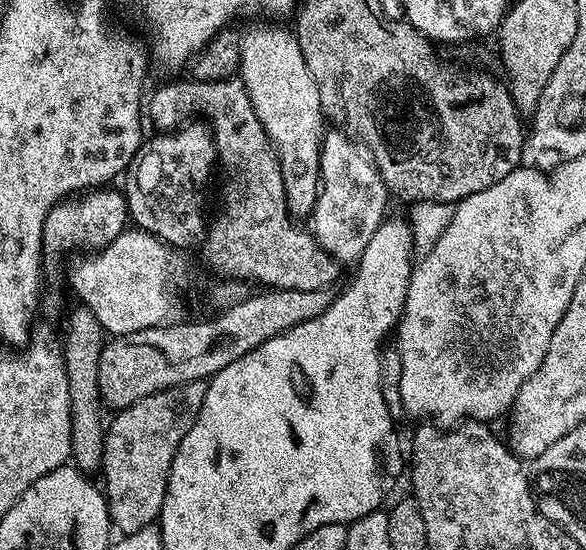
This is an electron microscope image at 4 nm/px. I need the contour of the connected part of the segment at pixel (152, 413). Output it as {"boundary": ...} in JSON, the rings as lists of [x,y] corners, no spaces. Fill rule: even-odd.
{"boundary":[[[186,381],[168,389],[162,389],[133,403],[128,409],[118,410],[114,414],[115,418],[106,426],[101,473],[107,476],[105,496],[111,524],[120,534],[136,533],[144,529],[146,525],[155,525],[158,522],[159,512],[165,503],[167,480],[175,452],[181,439],[189,435],[189,427],[193,427],[201,411],[201,403],[205,399],[206,390],[206,384],[203,381]]]}

